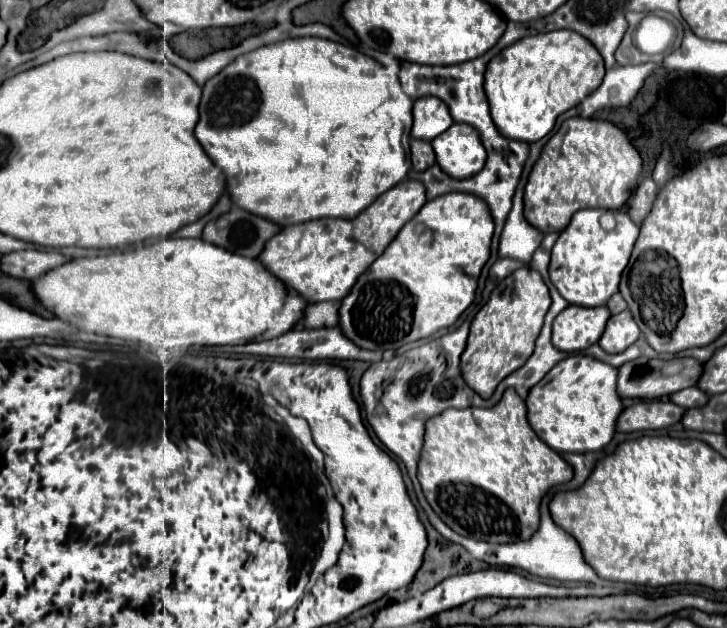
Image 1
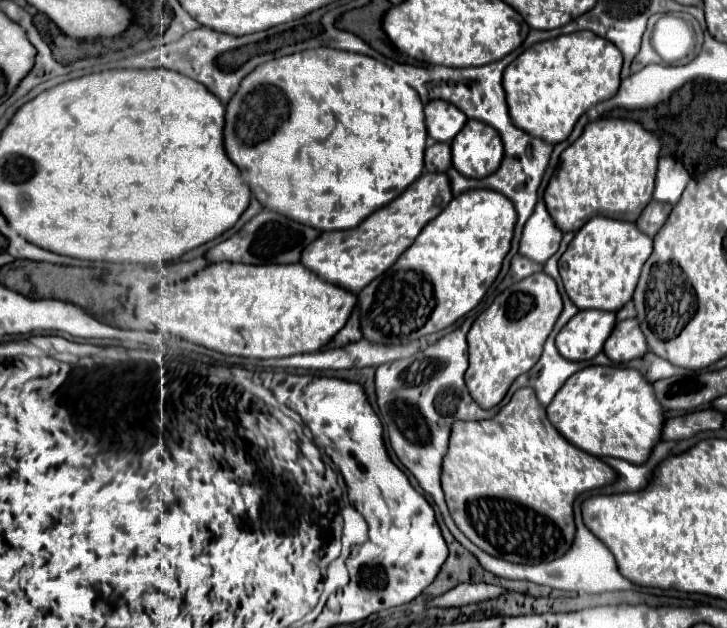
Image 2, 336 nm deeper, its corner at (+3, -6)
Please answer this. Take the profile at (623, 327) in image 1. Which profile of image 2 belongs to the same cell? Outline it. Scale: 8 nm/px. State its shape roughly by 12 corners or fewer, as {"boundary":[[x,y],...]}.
{"boundary":[[637,320],[617,322],[605,342],[609,360],[625,364],[647,352]]}

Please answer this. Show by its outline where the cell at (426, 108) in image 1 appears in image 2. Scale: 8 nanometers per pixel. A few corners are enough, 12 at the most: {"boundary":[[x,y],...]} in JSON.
{"boundary":[[445,100],[425,106],[427,134],[451,142],[467,116]]}

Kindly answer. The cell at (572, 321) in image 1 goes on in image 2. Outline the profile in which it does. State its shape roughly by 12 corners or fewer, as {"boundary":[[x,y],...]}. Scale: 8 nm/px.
{"boundary":[[579,310],[557,334],[567,360],[591,360],[613,312]]}

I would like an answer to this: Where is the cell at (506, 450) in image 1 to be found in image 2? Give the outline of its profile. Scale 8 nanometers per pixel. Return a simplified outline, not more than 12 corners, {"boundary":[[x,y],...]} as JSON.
{"boundary":[[533,388],[453,422],[441,488],[483,552],[539,564],[615,480]]}

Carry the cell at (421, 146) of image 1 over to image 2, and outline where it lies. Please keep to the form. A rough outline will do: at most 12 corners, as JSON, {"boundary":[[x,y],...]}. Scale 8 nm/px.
{"boundary":[[435,142],[425,150],[425,170],[451,168],[451,146]]}

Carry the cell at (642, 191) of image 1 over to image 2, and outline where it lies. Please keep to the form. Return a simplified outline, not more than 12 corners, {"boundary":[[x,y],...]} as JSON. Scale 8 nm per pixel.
{"boundary":[[651,200],[635,224],[655,236],[671,212],[671,204]]}

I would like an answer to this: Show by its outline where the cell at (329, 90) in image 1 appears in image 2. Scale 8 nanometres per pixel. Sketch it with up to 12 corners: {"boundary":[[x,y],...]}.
{"boundary":[[313,48],[247,74],[223,144],[251,194],[349,230],[423,172],[423,104]]}

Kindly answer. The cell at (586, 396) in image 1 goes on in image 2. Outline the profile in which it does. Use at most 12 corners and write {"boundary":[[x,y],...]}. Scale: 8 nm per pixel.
{"boundary":[[587,366],[545,410],[597,458],[643,464],[661,436],[653,388]]}

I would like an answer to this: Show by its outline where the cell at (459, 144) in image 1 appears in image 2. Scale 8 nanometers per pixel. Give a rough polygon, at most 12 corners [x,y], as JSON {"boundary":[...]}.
{"boundary":[[469,120],[451,142],[453,168],[493,174],[503,144],[491,126]]}

